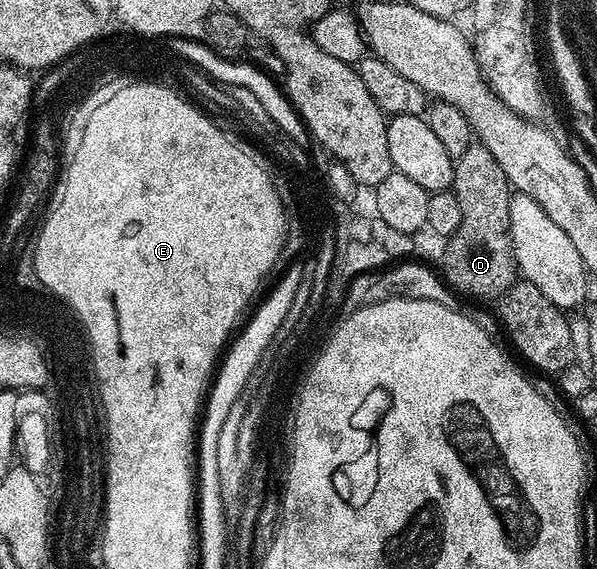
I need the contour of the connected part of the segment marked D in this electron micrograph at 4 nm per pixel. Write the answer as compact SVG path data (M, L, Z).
M479 141L455 159L453 195L459 200L463 220L444 243L445 278L461 294L469 298L500 299L518 281L519 271L509 235L509 200L511 187L499 160Z

